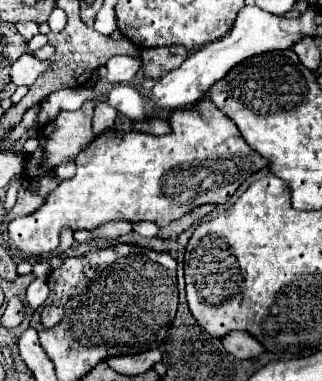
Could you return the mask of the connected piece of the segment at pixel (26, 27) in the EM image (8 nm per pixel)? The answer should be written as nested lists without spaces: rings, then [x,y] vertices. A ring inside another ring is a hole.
[[[30,21],[18,22],[16,23],[16,28],[19,34],[21,34],[27,41],[39,33],[39,25]]]

